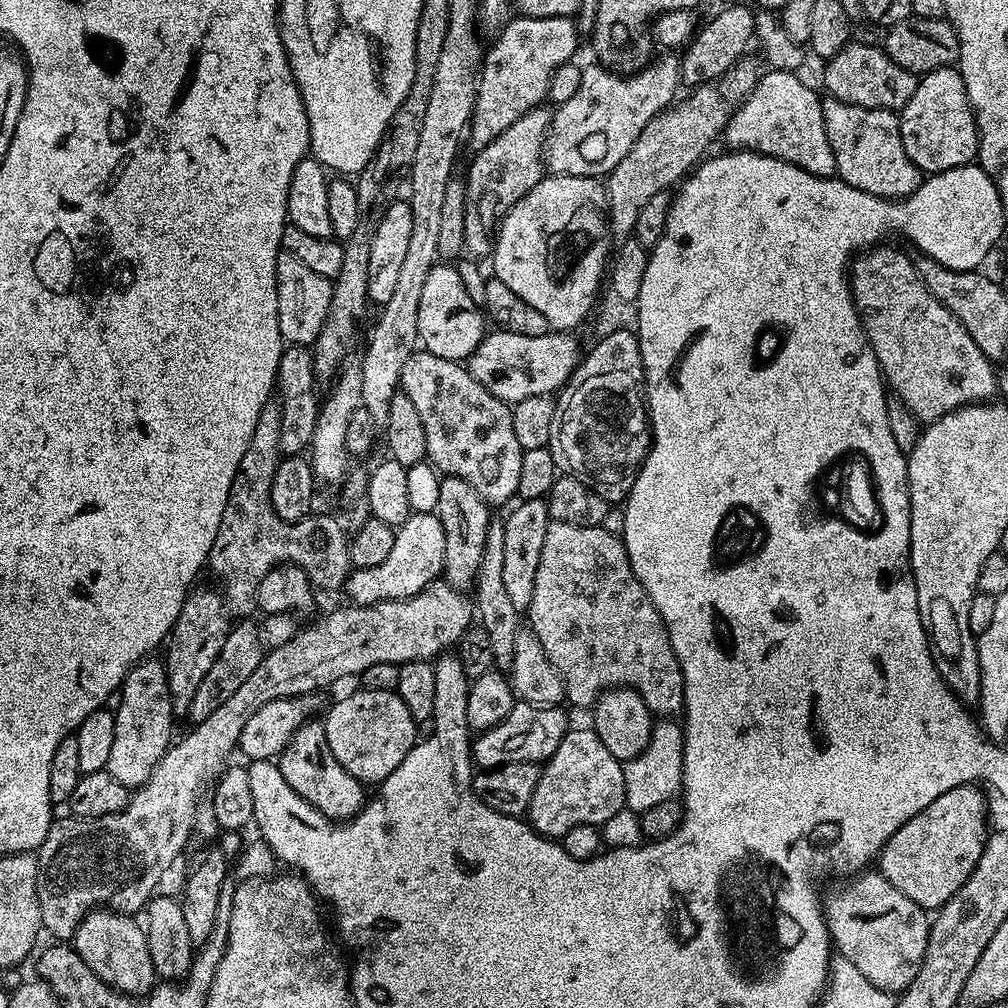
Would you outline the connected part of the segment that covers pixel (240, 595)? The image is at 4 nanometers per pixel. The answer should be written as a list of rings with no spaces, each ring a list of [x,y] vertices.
[[[269,402],[262,414],[258,414],[258,426],[254,426],[254,434],[250,434],[250,446],[246,446],[246,454],[242,454],[242,462],[238,462],[238,474],[234,474],[234,482],[230,486],[230,494],[226,498],[226,510],[222,510],[222,522],[218,522],[218,534],[214,538],[214,546],[208,555],[207,571],[212,571],[220,579],[224,603],[231,615],[236,618],[248,618],[256,608],[258,582],[266,578],[270,569],[281,564],[298,566],[308,576],[313,589],[324,592],[336,592],[345,587],[350,575],[352,563],[348,553],[349,533],[332,516],[313,514],[291,524],[278,514],[274,514],[274,506],[270,502],[270,486],[274,482],[274,470],[278,470],[282,453],[282,418],[280,405]]]

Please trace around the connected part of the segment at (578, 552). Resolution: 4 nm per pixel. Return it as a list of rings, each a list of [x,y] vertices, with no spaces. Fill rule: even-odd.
[[[549,519],[546,526],[546,539],[542,541],[542,562],[540,563],[540,574],[538,577],[538,595],[530,602],[526,609],[526,620],[530,623],[530,631],[542,642],[542,650],[546,650],[546,658],[554,666],[554,670],[562,678],[564,683],[564,695],[567,703],[577,704],[578,707],[587,709],[595,705],[596,699],[610,688],[632,688],[646,702],[646,706],[652,713],[660,718],[676,718],[684,711],[684,679],[678,658],[674,654],[674,646],[670,642],[670,634],[646,590],[638,582],[634,570],[630,566],[630,558],[626,554],[626,546],[623,539],[608,533],[604,527],[594,526],[570,526],[570,522],[558,522]]]

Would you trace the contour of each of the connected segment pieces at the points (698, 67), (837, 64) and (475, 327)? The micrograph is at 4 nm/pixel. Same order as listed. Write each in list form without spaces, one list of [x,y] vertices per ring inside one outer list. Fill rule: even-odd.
[[[732,4],[724,8],[708,25],[697,31],[691,44],[683,51],[680,60],[680,83],[685,89],[698,88],[702,84],[719,81],[726,70],[733,68],[739,60],[745,59],[748,43],[756,35],[756,12],[744,4]]]
[[[850,42],[845,48],[824,67],[824,88],[831,99],[841,100],[850,106],[862,106],[874,110],[890,110],[899,113],[901,108],[910,102],[910,98],[916,89],[917,73],[910,70],[902,70],[894,58],[890,58],[884,52],[883,47],[872,44],[856,44]]]
[[[448,262],[437,263],[422,285],[422,299],[418,302],[418,334],[423,351],[438,358],[467,361],[485,338],[484,320],[486,324],[485,313],[466,294],[456,267]]]

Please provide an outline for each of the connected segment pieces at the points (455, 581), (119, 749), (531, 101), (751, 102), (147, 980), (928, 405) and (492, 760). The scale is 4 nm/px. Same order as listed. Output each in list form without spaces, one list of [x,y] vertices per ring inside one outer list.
[[[445,475],[438,490],[438,506],[435,515],[442,522],[442,534],[446,534],[446,558],[443,579],[461,590],[473,587],[478,566],[482,566],[482,550],[486,546],[486,530],[490,519],[489,505],[474,488],[462,482],[462,478]]]
[[[145,658],[135,664],[119,689],[121,705],[115,712],[114,744],[106,770],[129,790],[141,788],[148,781],[174,740],[174,713],[172,695],[168,689],[168,670],[163,659],[156,659]]]
[[[517,15],[499,29],[498,35],[492,49],[489,52],[487,49],[483,55],[476,85],[476,109],[472,111],[470,121],[470,140],[472,136],[476,150],[498,138],[502,130],[514,126],[522,114],[545,103],[553,74],[573,59],[578,31],[575,19],[566,16],[530,18]]]
[[[765,71],[754,90],[733,112],[723,130],[723,139],[728,139],[729,149],[760,152],[804,168],[815,176],[835,177],[834,150],[830,150],[830,138],[826,138],[821,93],[807,88],[800,78],[795,72]]]
[[[97,910],[86,914],[78,926],[76,935],[70,941],[77,954],[106,982],[118,992],[129,996],[146,996],[152,991],[158,977],[154,962],[150,958],[148,933],[139,919],[122,912]]]
[[[888,246],[873,247],[851,261],[850,287],[856,313],[860,316],[860,325],[864,327],[876,361],[880,363],[880,371],[891,395],[920,422],[937,420],[966,404],[991,401],[996,392],[993,361],[982,354],[982,350],[978,350],[978,342],[966,334],[966,326],[962,326],[962,322],[958,322],[958,318],[954,318],[954,314],[950,314],[950,310],[946,310],[946,306],[942,306],[934,294],[930,294],[916,273],[913,257],[908,257],[896,248],[884,247]]]
[[[516,703],[510,714],[506,714],[506,718],[498,722],[498,726],[479,733],[471,741],[473,761],[484,770],[514,762],[543,765],[551,760],[554,750],[558,750],[562,738],[570,731],[570,723],[568,724],[568,716],[564,710],[560,706],[538,708],[535,704]]]

